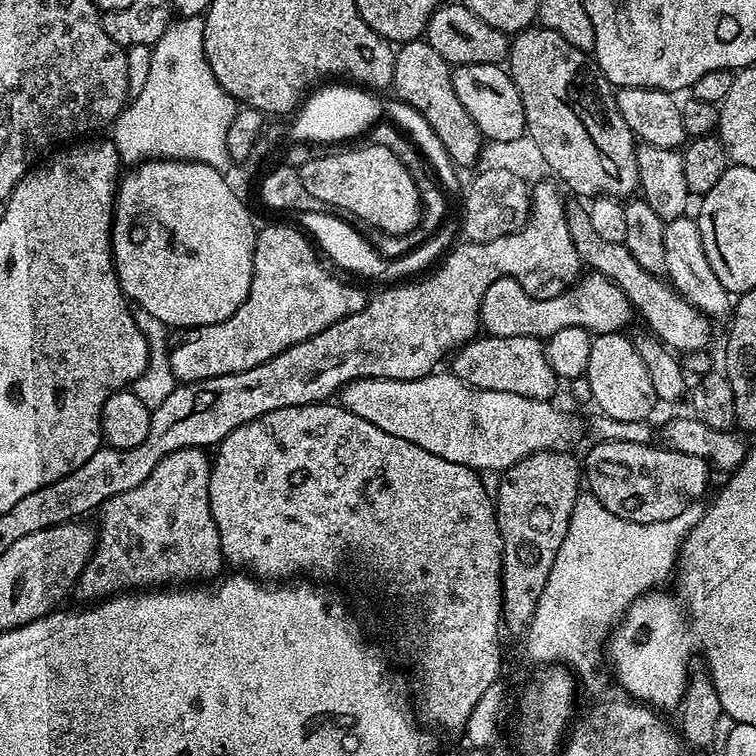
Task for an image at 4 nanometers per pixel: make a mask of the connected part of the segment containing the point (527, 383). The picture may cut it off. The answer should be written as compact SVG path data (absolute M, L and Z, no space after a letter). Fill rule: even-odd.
M477 335L451 357L450 371L462 382L482 390L502 390L506 394L522 394L522 398L551 401L558 377L544 353L545 341L535 336Z

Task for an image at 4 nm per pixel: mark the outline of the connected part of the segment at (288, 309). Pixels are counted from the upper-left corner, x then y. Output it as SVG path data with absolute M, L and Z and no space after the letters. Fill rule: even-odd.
M272 224L269 228L261 227L256 233L250 290L242 306L238 306L238 310L234 310L234 314L222 322L187 329L183 333L184 341L181 344L173 343L169 347L170 370L176 375L177 381L182 384L193 384L206 378L218 378L222 374L238 374L242 370L250 370L282 354L282 350L298 342L306 342L306 338L314 338L314 334L334 326L350 314L358 314L358 310L365 308L369 297L364 296L363 290L339 280L344 279L339 275L331 276L320 265L319 259L321 260L321 257L313 241L299 227L287 228L284 224Z

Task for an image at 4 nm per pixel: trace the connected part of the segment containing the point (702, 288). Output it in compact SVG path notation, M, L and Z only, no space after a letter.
M685 214L682 218L667 221L662 234L662 242L666 242L666 279L682 298L690 302L699 312L709 318L727 317L733 311L733 297L718 282L714 269L710 267L710 258L706 258L706 250L702 250L702 234L698 230L695 219Z

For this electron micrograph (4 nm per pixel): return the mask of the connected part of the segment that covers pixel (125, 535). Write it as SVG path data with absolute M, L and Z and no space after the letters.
M205 449L174 450L166 454L166 458L162 458L154 470L150 470L150 478L146 478L142 486L134 486L134 490L126 490L126 494L106 500L98 509L100 528L98 524L95 529L96 548L78 581L78 593L84 599L81 601L99 602L133 590L160 590L165 586L192 586L197 582L215 581L226 561L220 552L218 526L210 514L208 487L211 473L212 461Z

